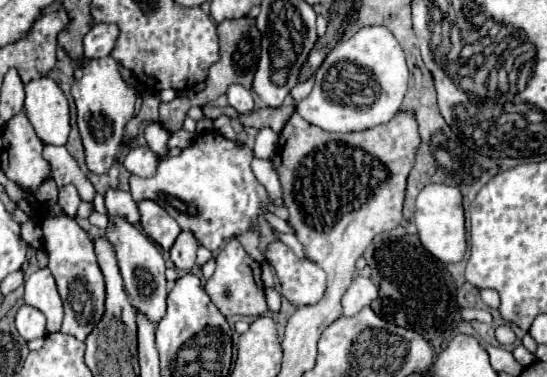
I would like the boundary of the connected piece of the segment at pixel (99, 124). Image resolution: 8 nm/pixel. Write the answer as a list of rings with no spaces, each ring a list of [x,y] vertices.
[[[104,57],[94,59],[84,67],[82,79],[72,85],[72,97],[78,109],[78,127],[86,151],[86,165],[94,173],[104,173],[114,161],[118,161],[124,127],[134,117],[136,91],[120,77],[118,63],[112,57]]]

